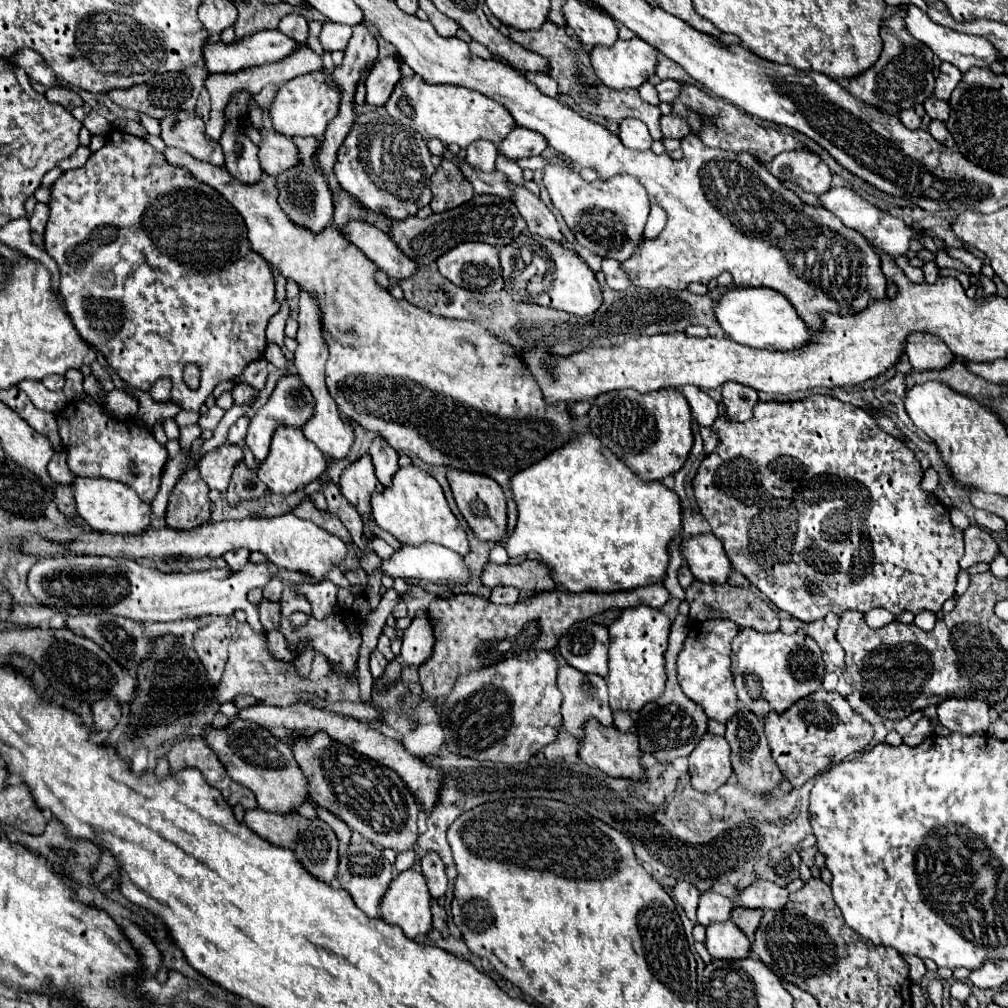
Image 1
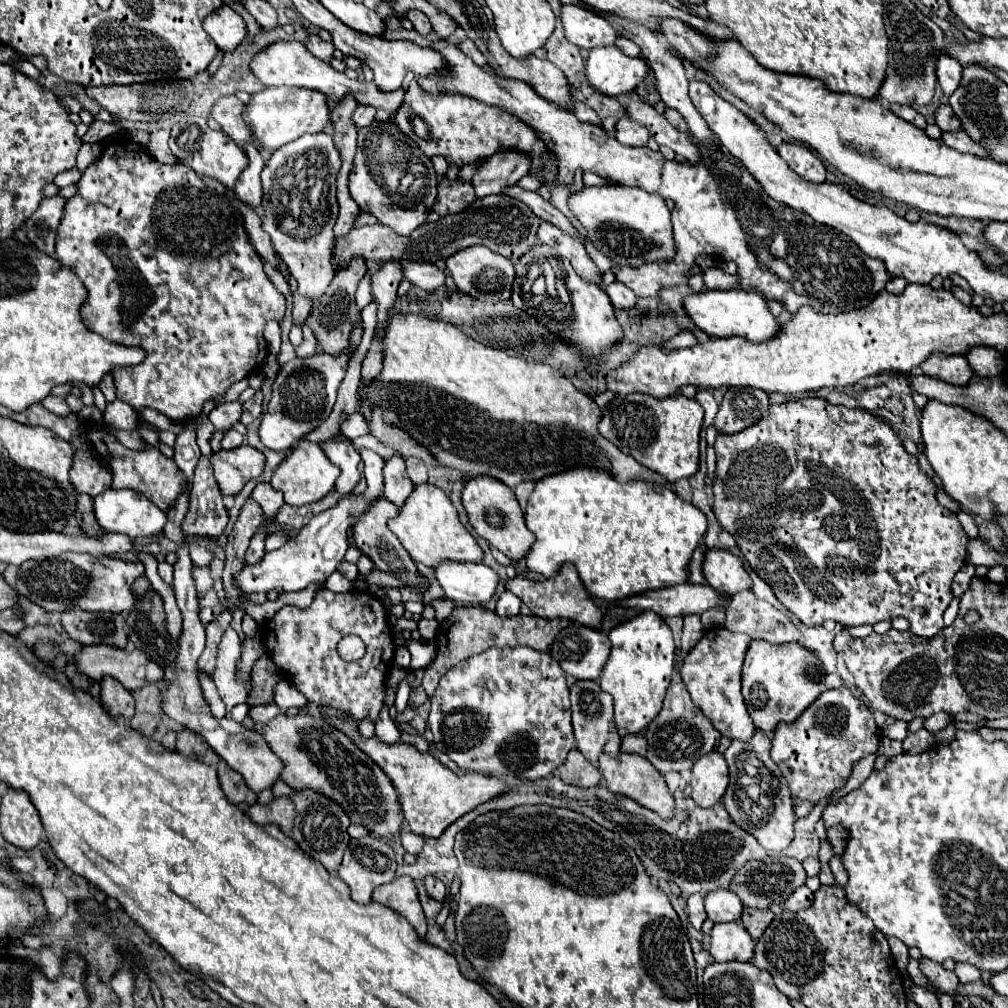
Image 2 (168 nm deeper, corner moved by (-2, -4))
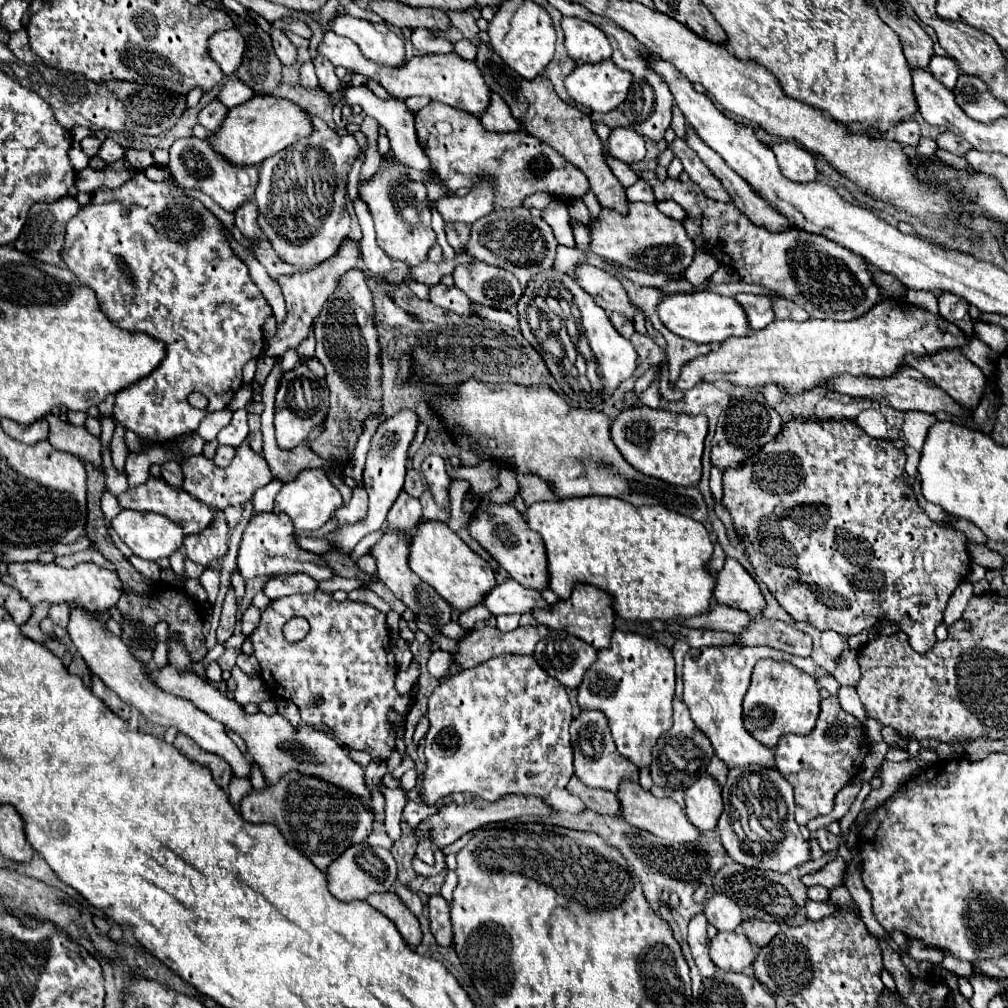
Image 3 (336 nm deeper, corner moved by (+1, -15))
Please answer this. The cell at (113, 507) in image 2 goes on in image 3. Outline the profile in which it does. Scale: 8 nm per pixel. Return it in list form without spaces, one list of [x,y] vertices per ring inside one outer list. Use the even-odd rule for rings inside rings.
[[[122,509],[112,521],[110,527],[118,537],[132,549],[134,555],[158,561],[172,555],[172,551],[182,547],[184,533],[176,523],[158,513],[130,511]]]

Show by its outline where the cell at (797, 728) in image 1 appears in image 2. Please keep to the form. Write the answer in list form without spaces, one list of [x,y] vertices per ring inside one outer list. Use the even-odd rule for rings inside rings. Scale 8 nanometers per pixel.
[[[849,688],[825,690],[811,708],[793,724],[777,724],[773,732],[771,760],[781,768],[789,782],[791,796],[819,802],[821,798],[843,788],[853,772],[855,762],[879,750],[879,728],[871,710],[851,694]]]

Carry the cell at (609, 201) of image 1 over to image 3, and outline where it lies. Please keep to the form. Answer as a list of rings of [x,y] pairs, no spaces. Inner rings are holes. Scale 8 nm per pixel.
[[[628,203],[628,213],[622,215],[614,209],[602,209],[600,215],[596,219],[590,221],[590,247],[588,251],[604,257],[606,261],[618,263],[622,267],[630,267],[630,269],[640,269],[646,273],[682,273],[694,259],[694,247],[692,247],[692,239],[688,239],[684,225],[680,221],[674,221],[670,217],[666,217],[664,213],[660,213],[656,209],[656,203]]]

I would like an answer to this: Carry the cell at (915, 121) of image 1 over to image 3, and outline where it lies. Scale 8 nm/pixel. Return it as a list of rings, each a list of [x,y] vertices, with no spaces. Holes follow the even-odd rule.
[[[904,119],[894,125],[894,137],[904,147],[916,147],[920,139],[920,127],[914,119]]]

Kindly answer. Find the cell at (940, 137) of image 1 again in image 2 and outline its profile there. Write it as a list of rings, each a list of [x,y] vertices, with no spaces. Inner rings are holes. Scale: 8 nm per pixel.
[[[943,132],[943,142],[959,152],[967,152],[967,154],[975,154],[975,156],[987,156],[987,150],[983,150],[979,144],[975,144],[975,140],[971,140],[965,132]]]

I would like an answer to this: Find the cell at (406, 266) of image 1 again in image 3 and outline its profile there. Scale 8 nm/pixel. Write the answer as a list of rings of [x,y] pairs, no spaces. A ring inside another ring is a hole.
[[[444,283],[432,285],[430,287],[430,301],[444,307],[444,309],[450,309],[458,315],[470,317],[470,299],[456,287],[446,287]]]

